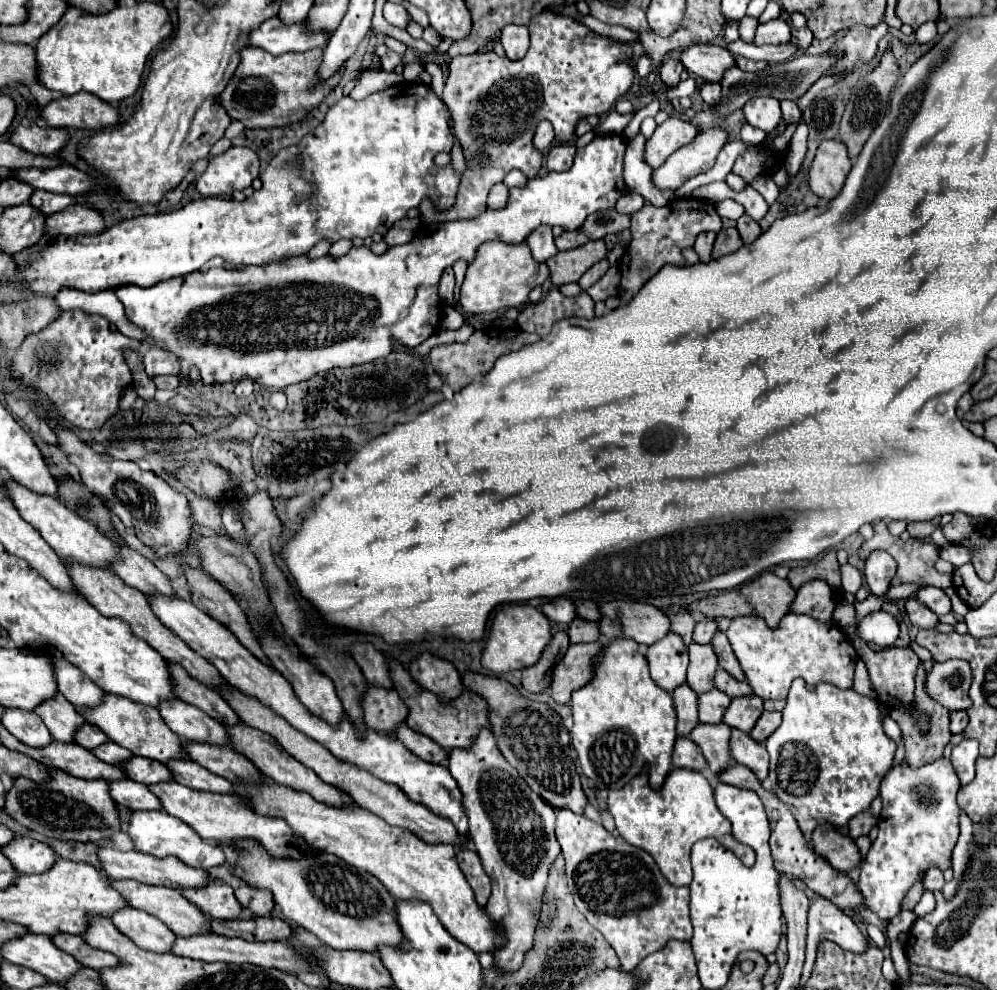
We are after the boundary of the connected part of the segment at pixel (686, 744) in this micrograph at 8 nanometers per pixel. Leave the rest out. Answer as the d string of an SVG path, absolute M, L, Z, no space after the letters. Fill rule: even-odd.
M677 738L675 750L673 750L673 766L703 770L707 766L707 760L703 758L703 754L695 746L695 742L691 742L691 738Z

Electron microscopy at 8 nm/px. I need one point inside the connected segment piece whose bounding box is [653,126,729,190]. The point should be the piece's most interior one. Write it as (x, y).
(699, 156)

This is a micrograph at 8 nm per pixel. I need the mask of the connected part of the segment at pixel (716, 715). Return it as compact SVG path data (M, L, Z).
M713 688L707 694L699 694L699 722L719 724L729 704L731 698L727 698L727 694L723 694L721 690Z

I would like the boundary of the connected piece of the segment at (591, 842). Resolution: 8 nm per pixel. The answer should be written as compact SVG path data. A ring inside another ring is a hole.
M555 808L557 814L557 840L565 858L565 874L569 892L575 900L577 910L595 926L605 940L613 946L621 960L623 970L635 970L635 966L647 958L649 954L661 950L669 940L691 940L693 928L689 922L689 888L675 888L663 878L655 860L645 852L631 844L619 842L613 834L609 834L601 824L585 818L583 814L575 814L565 808Z

